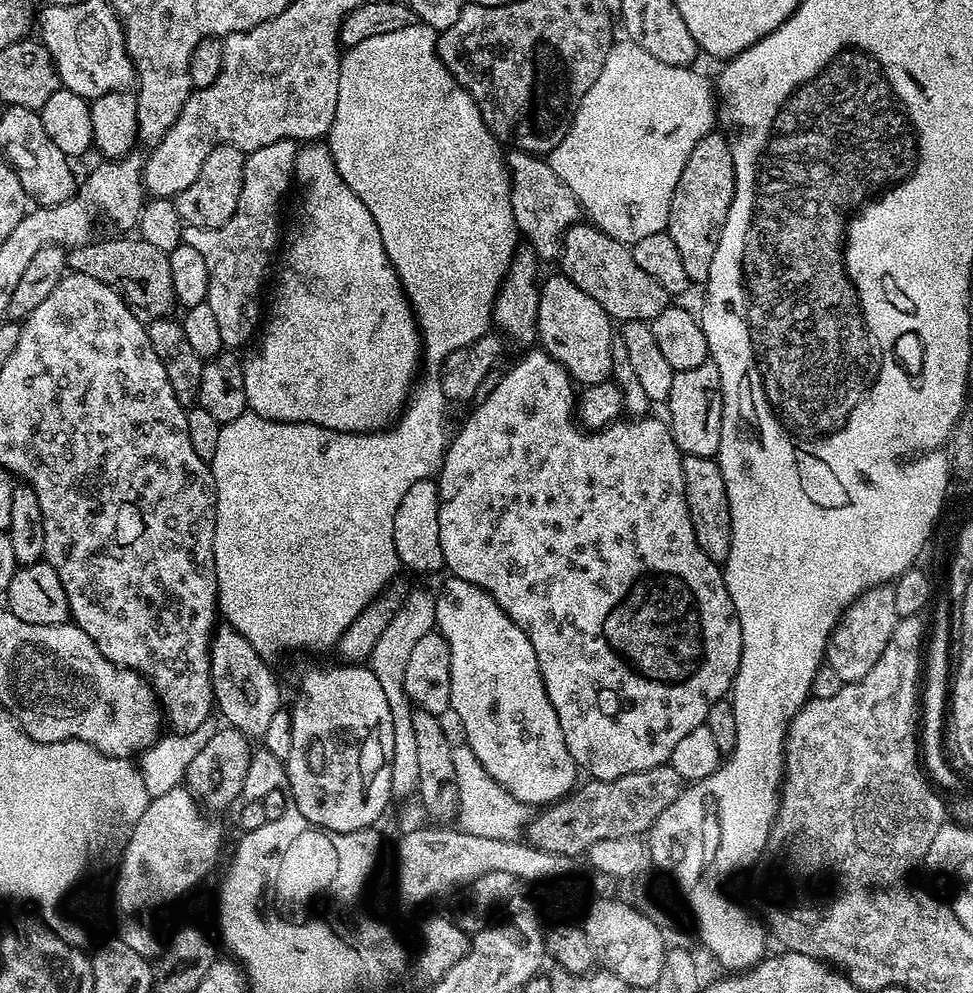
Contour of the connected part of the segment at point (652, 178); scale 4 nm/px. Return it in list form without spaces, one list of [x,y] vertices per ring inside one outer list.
[[[627,38],[617,39],[612,45],[610,54],[606,54],[602,74],[598,74],[598,78],[594,78],[594,86],[586,90],[574,114],[570,130],[566,130],[566,138],[558,142],[554,151],[547,153],[546,159],[549,166],[554,170],[554,174],[558,174],[563,184],[570,186],[574,198],[578,198],[583,215],[618,242],[631,246],[634,242],[638,242],[638,238],[646,238],[650,234],[658,234],[667,229],[670,202],[674,198],[674,186],[678,186],[678,178],[682,178],[682,166],[686,166],[686,158],[690,158],[690,150],[694,150],[694,146],[698,146],[698,142],[702,142],[702,138],[706,138],[706,134],[710,134],[717,127],[718,100],[714,95],[713,81],[707,80],[702,73],[695,72],[696,70],[692,66],[683,68],[682,66],[670,66],[666,62],[658,62],[654,54],[642,50],[642,46],[638,46],[634,41]]]

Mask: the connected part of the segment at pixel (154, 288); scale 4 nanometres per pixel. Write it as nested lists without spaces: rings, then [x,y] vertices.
[[[116,238],[120,240],[93,239],[90,244],[80,244],[68,252],[68,267],[72,272],[81,272],[90,278],[98,278],[106,286],[116,289],[126,302],[130,314],[134,318],[145,322],[163,320],[173,315],[172,308],[177,307],[176,295],[174,294],[174,277],[170,274],[170,262],[168,253],[158,250],[158,246],[150,246],[150,242],[139,238]]]

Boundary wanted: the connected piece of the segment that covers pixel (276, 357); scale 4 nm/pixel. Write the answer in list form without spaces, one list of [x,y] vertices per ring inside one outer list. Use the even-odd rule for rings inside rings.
[[[308,142],[297,151],[294,180],[297,185],[304,187],[304,193],[300,196],[300,208],[309,216],[309,220],[301,226],[296,241],[289,246],[288,253],[284,256],[284,265],[280,268],[280,277],[277,278],[276,289],[272,292],[272,305],[269,308],[267,305],[266,319],[258,336],[260,349],[249,360],[243,361],[248,408],[256,416],[267,420],[321,424],[324,428],[339,432],[379,432],[389,427],[404,411],[417,379],[416,367],[419,369],[422,364],[422,333],[420,325],[416,323],[416,313],[412,311],[412,303],[404,293],[404,287],[386,254],[386,246],[382,246],[382,234],[378,234],[378,222],[374,222],[374,214],[366,210],[362,198],[358,198],[358,194],[354,194],[354,190],[350,190],[350,186],[346,186],[346,182],[338,174],[327,143]]]

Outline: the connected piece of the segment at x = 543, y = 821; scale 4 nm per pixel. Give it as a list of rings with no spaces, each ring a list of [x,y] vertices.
[[[671,762],[650,770],[638,770],[634,774],[622,774],[622,778],[589,779],[587,783],[581,783],[567,796],[541,809],[538,816],[533,815],[524,831],[527,843],[550,853],[578,858],[585,855],[596,841],[624,836],[641,837],[686,787],[682,774],[674,770]]]

